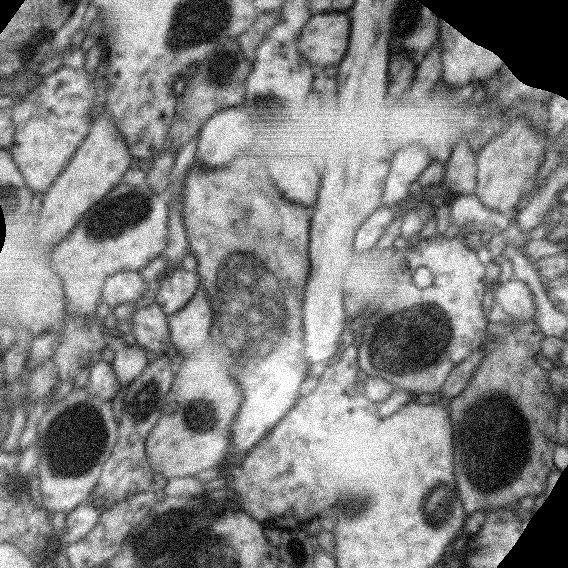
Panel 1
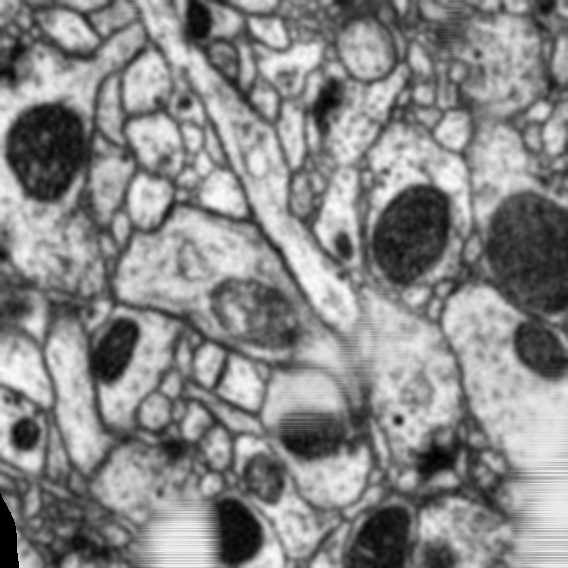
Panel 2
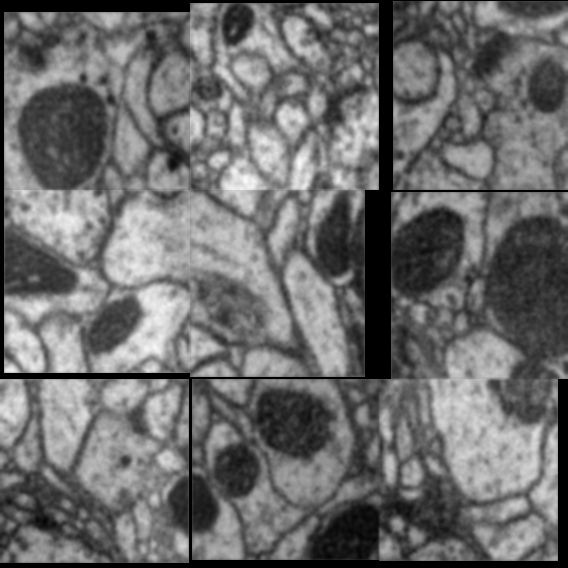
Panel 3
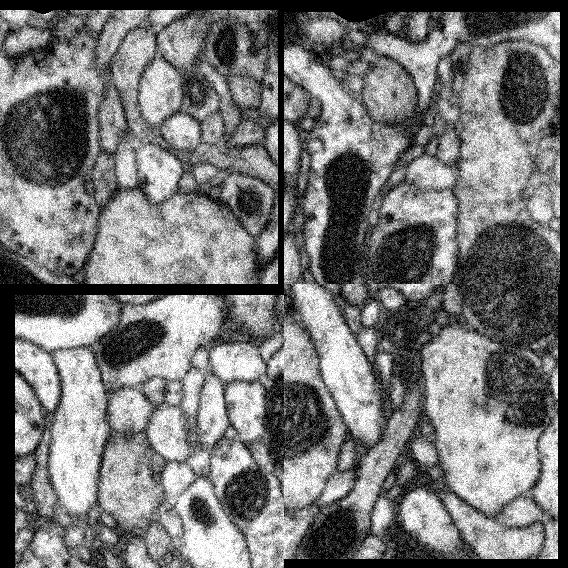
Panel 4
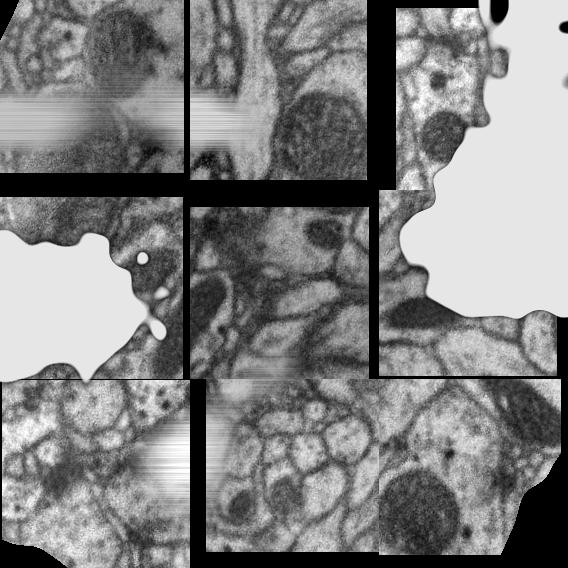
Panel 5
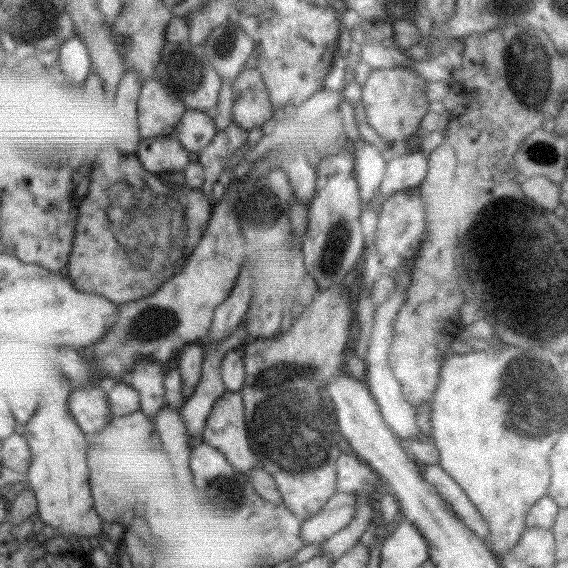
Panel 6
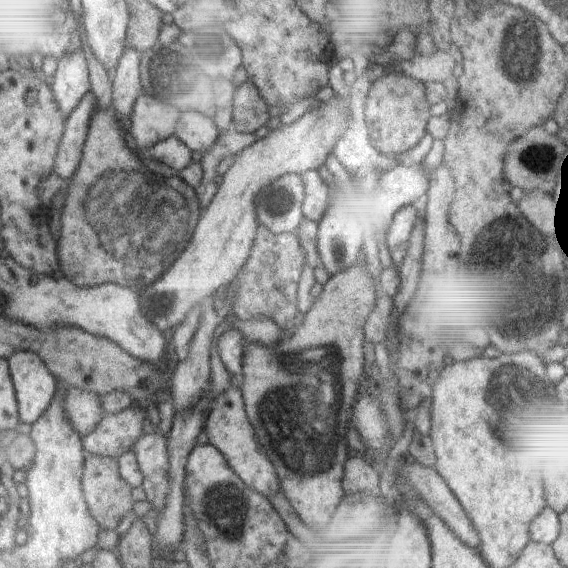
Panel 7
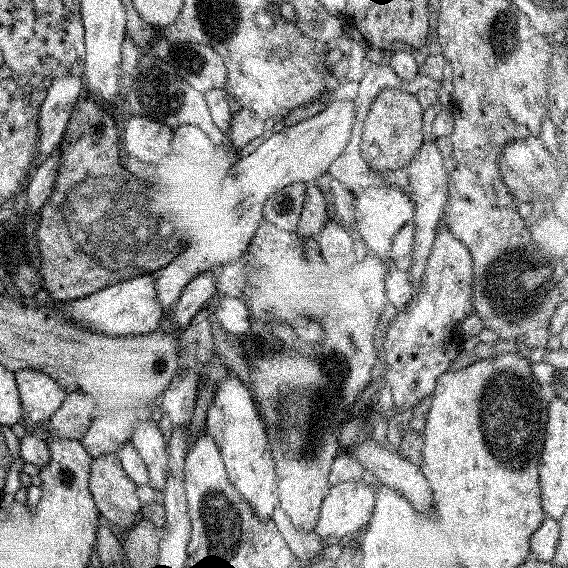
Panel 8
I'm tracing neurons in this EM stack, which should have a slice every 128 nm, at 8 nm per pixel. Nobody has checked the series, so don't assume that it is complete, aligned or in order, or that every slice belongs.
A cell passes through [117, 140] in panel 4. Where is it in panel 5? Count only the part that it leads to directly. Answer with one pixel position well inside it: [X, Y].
[357, 521]

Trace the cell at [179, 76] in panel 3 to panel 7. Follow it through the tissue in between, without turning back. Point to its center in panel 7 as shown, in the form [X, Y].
[153, 121]

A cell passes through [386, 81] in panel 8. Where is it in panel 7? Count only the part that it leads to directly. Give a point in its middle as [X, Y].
[355, 152]

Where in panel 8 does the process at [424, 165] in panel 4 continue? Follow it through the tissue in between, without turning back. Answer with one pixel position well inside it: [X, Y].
[380, 210]

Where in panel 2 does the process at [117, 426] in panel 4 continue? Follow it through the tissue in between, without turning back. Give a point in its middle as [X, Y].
[157, 412]

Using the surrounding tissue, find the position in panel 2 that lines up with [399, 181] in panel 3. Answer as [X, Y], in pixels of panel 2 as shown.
[370, 167]

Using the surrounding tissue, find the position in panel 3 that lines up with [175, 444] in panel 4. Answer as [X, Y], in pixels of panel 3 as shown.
[160, 428]

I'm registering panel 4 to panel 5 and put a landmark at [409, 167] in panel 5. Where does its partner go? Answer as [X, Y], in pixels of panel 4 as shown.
[261, 456]

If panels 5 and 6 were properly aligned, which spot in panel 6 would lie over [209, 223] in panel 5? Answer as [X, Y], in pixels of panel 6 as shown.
[360, 330]

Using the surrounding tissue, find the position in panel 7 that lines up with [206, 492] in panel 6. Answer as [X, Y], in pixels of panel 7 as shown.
[210, 491]

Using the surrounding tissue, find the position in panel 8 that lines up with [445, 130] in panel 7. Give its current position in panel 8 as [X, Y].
[445, 140]

